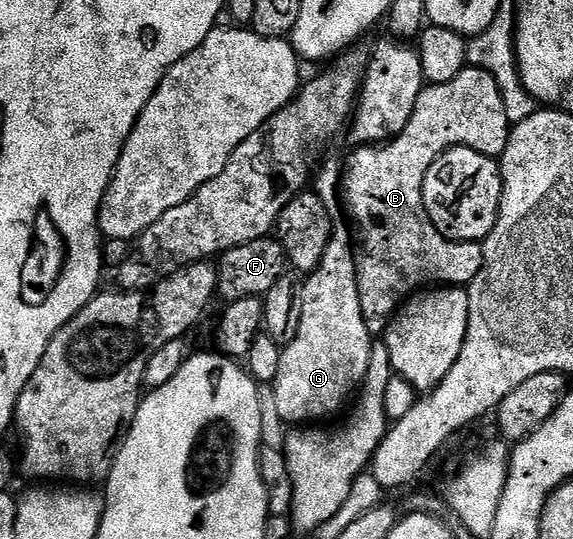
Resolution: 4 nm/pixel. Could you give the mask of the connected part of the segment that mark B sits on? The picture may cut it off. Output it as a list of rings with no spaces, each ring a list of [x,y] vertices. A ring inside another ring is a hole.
[[[467,65],[456,80],[448,80],[448,84],[427,85],[422,89],[416,100],[416,108],[412,108],[412,120],[404,124],[404,130],[395,138],[373,146],[351,149],[350,159],[344,162],[344,206],[350,209],[349,221],[356,231],[354,263],[358,269],[360,308],[370,334],[385,335],[386,325],[390,323],[395,310],[411,294],[435,284],[465,287],[482,271],[482,248],[479,243],[450,242],[436,232],[424,208],[424,176],[428,176],[428,168],[432,168],[434,161],[454,146],[467,146],[481,154],[501,156],[510,139],[511,129],[496,80],[492,80],[488,72]]]

